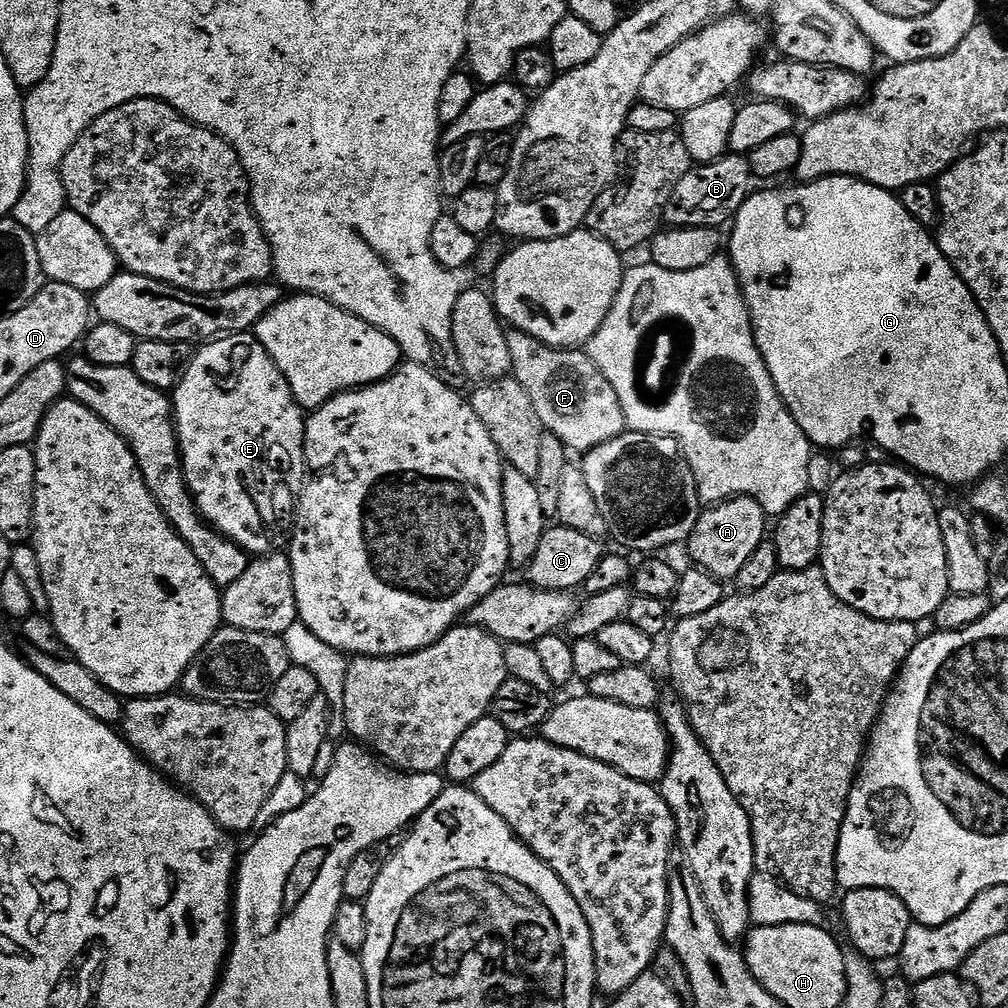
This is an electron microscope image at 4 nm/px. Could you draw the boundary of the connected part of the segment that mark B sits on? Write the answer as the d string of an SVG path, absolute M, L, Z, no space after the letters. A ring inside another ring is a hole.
M725 154L713 164L694 166L676 187L664 211L664 220L677 228L720 228L720 220L735 217L736 211L748 200L754 188L752 183L752 161L744 154Z

